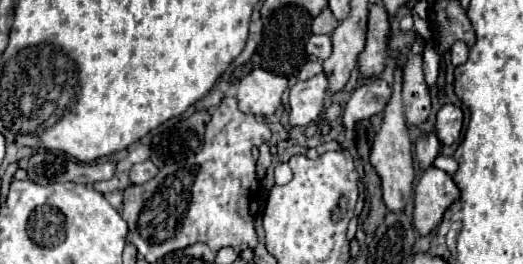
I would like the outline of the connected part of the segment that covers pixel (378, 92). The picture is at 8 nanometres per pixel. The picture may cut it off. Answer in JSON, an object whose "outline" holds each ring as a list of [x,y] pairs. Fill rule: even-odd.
{"outline":[[[377,78],[369,84],[361,84],[351,94],[343,111],[343,126],[345,126],[345,140],[341,144],[347,148],[355,142],[355,125],[359,120],[371,118],[373,114],[381,112],[391,96],[391,88],[385,80]]]}

